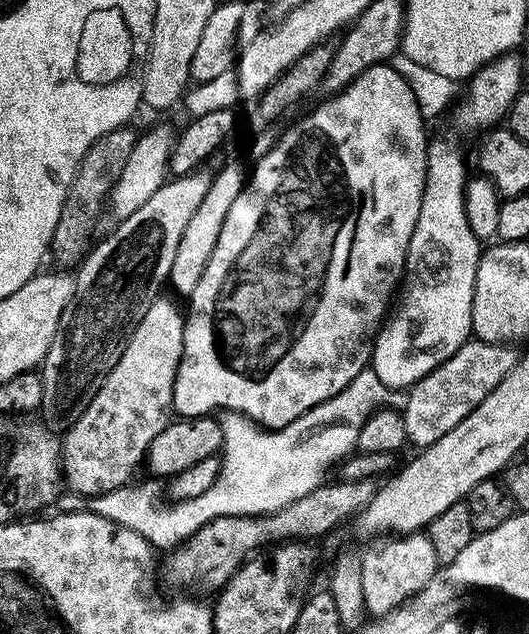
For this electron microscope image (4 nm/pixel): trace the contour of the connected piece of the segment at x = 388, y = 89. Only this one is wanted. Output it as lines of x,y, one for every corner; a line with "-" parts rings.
390,64
361,72
357,80
350,82
338,94
322,100
324,102
316,114
297,119
288,128
287,135
276,137
274,148
254,163
255,170
253,166
246,186
237,200
233,200
229,216
225,216
217,248
213,248
213,256
209,256
205,276
201,276
197,288
193,288
189,299
191,307
188,305
185,310
185,344
173,388
173,410
180,419
202,418
220,410
231,410
251,418
266,430
283,429
315,405
337,396
362,369
369,366
371,351
375,348
375,335
388,317
393,299
400,289
407,265
409,240
413,236
413,228
417,228
427,175
429,137
423,127
426,126
425,120
417,108
417,100
413,100
413,92
409,92
409,84
397,76

